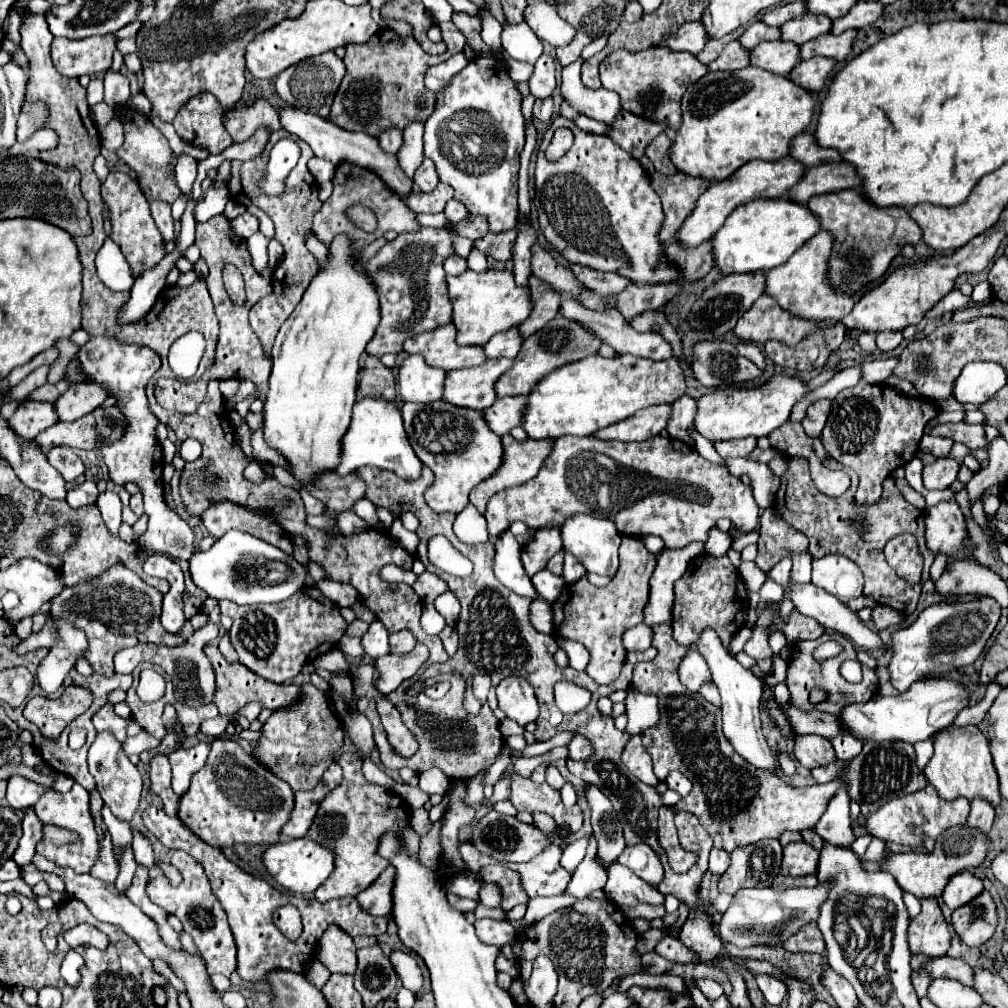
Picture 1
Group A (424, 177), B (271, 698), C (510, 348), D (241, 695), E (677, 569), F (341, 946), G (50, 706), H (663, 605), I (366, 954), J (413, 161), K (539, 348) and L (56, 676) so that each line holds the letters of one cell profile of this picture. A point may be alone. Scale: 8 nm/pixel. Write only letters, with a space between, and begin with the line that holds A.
A
B D
C
E H
F
G
I
J
K
L

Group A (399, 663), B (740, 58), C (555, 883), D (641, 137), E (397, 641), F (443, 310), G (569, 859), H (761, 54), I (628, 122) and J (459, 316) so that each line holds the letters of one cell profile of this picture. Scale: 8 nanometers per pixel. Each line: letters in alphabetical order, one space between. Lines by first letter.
A
B
C
D I
E
F
G
H
J

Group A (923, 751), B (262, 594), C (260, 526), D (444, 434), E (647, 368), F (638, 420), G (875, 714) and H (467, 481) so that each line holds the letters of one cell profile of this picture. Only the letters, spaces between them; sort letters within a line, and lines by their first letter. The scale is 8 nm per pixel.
A
B
C
D H
E
F
G

